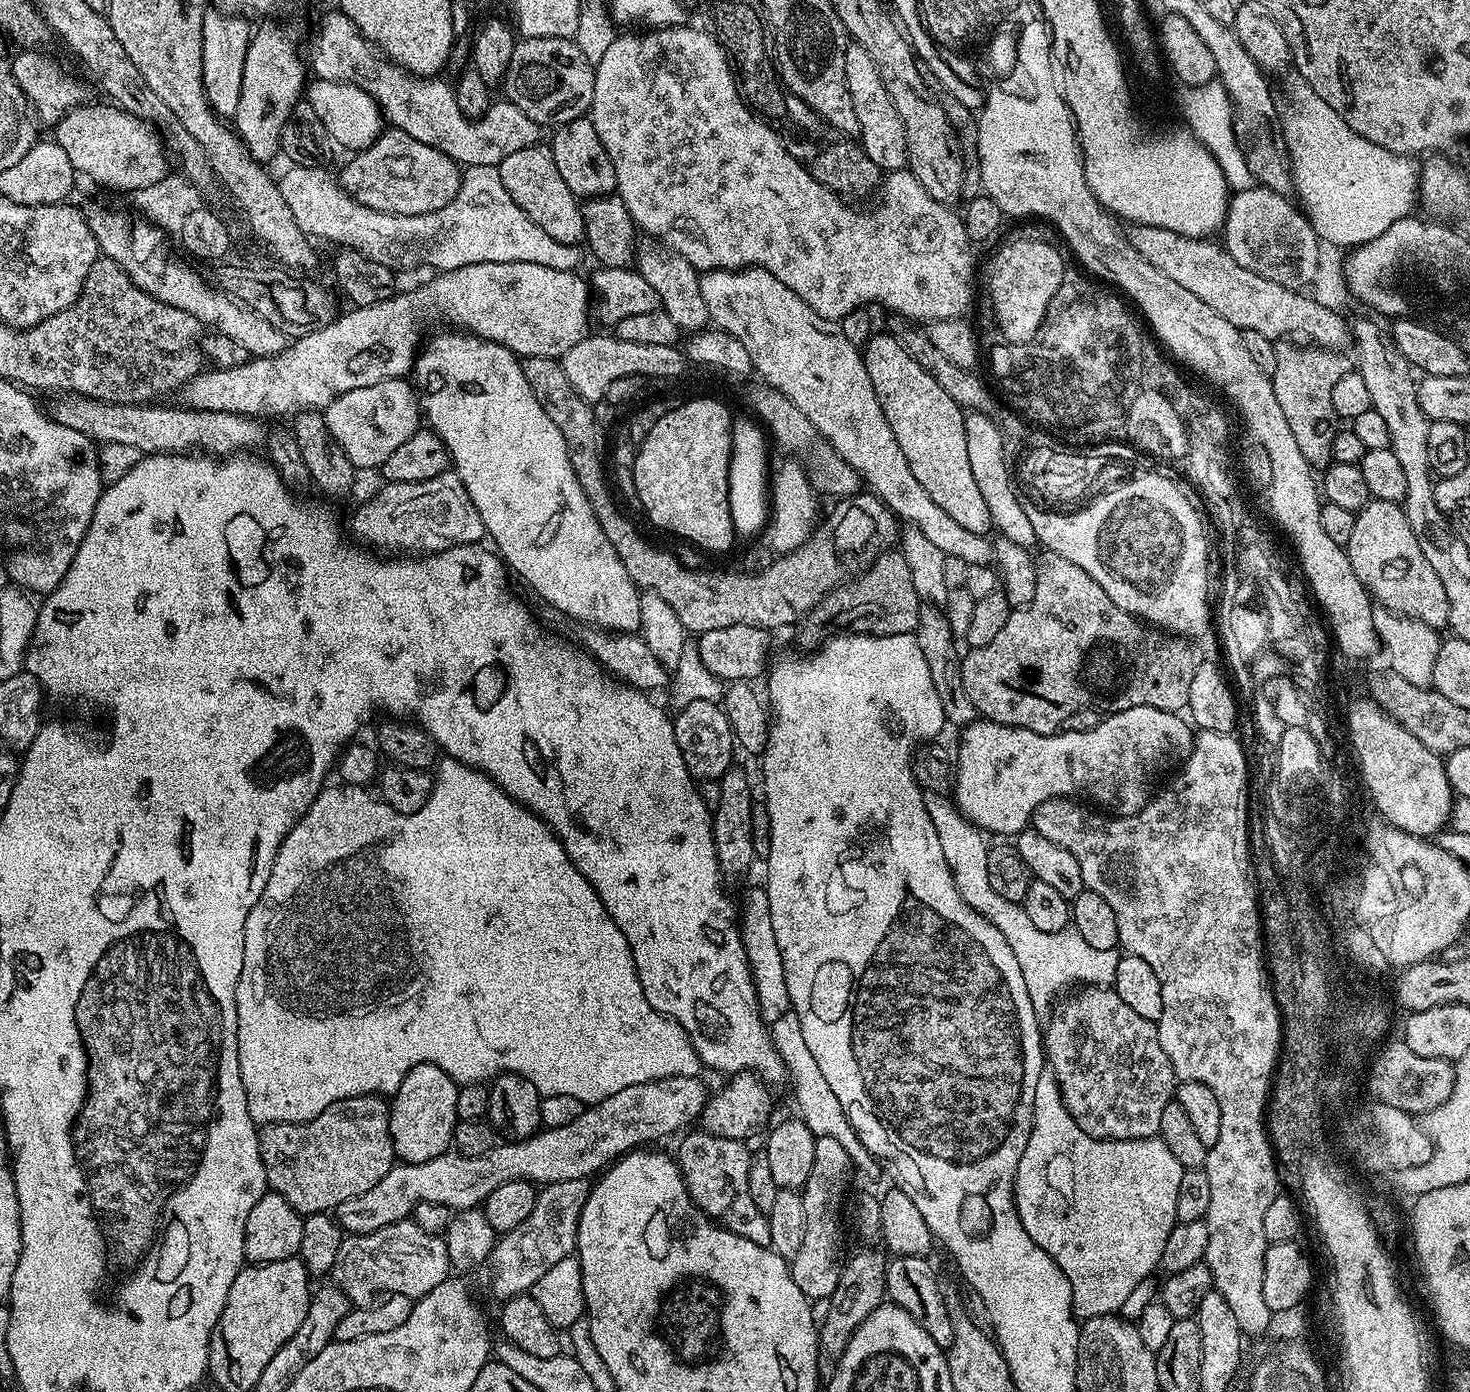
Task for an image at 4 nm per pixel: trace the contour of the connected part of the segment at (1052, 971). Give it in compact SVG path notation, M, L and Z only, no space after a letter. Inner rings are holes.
M924 792L924 802L926 804L926 814L930 814L930 822L934 822L934 830L938 833L938 842L942 845L942 854L946 858L946 866L950 866L950 874L952 875L952 881L956 883L958 894L962 894L962 898L975 912L987 916L989 922L994 926L998 926L998 930L1002 930L1002 938L1006 938L1006 942L1014 950L1014 958L1018 958L1018 966L1022 966L1022 978L1026 978L1026 990L1030 994L1030 1002L1034 1006L1037 1017L1047 1017L1054 1008L1052 999L1063 988L1070 987L1075 980L1084 980L1080 982L1115 981L1118 962L1121 958L1121 953L1116 948L1098 950L1097 947L1090 946L1090 942L1086 942L1086 938L1082 938L1082 934L1078 934L1078 930L1071 926L1058 933L1047 933L1038 930L1033 922L1030 922L1030 918L1024 913L1024 909L1021 908L1019 903L1007 901L990 886L986 866L990 844L989 841L984 841L986 839L985 833L977 828L975 824L969 822L945 793Z

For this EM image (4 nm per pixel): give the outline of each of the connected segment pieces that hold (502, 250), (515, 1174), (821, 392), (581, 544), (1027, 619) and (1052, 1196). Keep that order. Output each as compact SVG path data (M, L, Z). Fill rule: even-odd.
M497 165L465 167L454 199L442 206L442 210L430 210L430 214L417 216L370 210L370 206L362 206L346 194L335 179L327 180L321 168L292 166L278 180L294 222L298 222L309 238L352 248L393 270L399 269L399 248L416 246L423 246L425 262L436 268L432 270L437 273L474 266L478 262L538 262L538 266L551 266L553 270L579 269L581 249L550 238L542 226L534 223L516 205L514 198L510 198L506 186L502 186Z
M667 1076L665 1080L651 1080L645 1084L626 1086L626 1090L618 1090L618 1094L610 1094L610 1098L593 1103L581 1111L566 1126L544 1128L525 1140L516 1140L513 1144L497 1143L489 1152L478 1157L464 1157L455 1150L444 1150L439 1154L429 1155L415 1162L393 1163L391 1170L371 1190L366 1190L358 1198L350 1198L334 1209L337 1224L345 1233L361 1236L374 1230L382 1230L399 1220L407 1220L420 1203L436 1203L456 1212L467 1212L470 1208L480 1208L484 1199L498 1186L506 1186L511 1180L526 1180L537 1186L557 1184L567 1180L587 1181L588 1176L595 1177L601 1170L609 1167L614 1158L619 1158L629 1150L639 1149L647 1140L656 1140L659 1136L668 1136L676 1128L676 1116L696 1116L705 1111L706 1096L699 1079L691 1076Z
M716 268L713 272L705 272L701 275L700 290L702 299L706 302L709 321L719 331L729 332L731 336L738 338L738 342L742 342L742 346L746 346L746 354L750 354L750 362L755 375L760 375L764 379L761 381L767 387L776 388L782 394L786 394L786 398L790 398L790 402L794 402L794 406L798 406L798 410L802 410L802 414L806 414L806 418L810 418L810 422L815 426L817 432L828 441L828 445L859 474L861 481L867 485L872 495L878 497L892 511L893 516L903 521L905 525L922 530L922 534L926 534L926 538L930 538L930 542L934 542L934 546L938 546L938 550L942 550L945 556L962 558L962 562L966 562L968 565L993 563L993 541L991 539L988 541L987 535L979 536L970 530L965 530L962 526L958 526L958 522L954 522L954 518L950 518L950 514L946 514L946 510L942 510L942 506L938 506L938 502L934 502L934 498L930 498L930 494L926 494L922 482L918 482L918 478L914 478L913 472L910 471L910 462L906 462L906 454L902 454L902 446L898 446L898 438L894 438L894 430L890 430L890 422L886 422L886 414L882 414L882 406L878 406L878 394L874 394L874 382L870 382L870 374L866 374L861 349L855 348L850 342L850 338L846 338L846 334L842 334L842 326L839 322L822 318L822 314L814 314L814 310L810 310L810 306L806 306L806 302L802 302L802 298L798 298L798 294L794 294L794 290L790 290L790 286L778 282L778 278L774 278L774 274L761 268L741 268L734 272Z
M444 330L441 336L436 336L432 341L423 345L422 351L416 357L414 365L414 384L417 389L424 388L424 394L419 397L419 407L426 413L427 427L439 434L442 442L448 448L451 463L454 471L460 477L460 481L466 486L474 506L484 523L485 533L496 545L495 551L502 557L505 565L512 568L549 604L552 608L557 608L564 616L573 616L584 626L593 628L606 628L613 632L635 633L638 628L637 617L634 615L634 585L631 578L626 574L626 566L615 553L614 546L606 538L606 534L600 531L598 518L595 517L594 510L586 498L580 483L576 481L576 475L572 469L572 463L568 457L568 444L562 438L562 430L550 422L550 414L542 410L538 398L534 398L534 390L530 382L526 382L523 363L518 359L516 353L510 351L506 346L495 344L489 340L484 340L480 336L473 336L463 330Z
M1044 550L1041 553L1041 556L1037 555L1034 560L1036 565L1034 598L1030 598L1030 602L1021 608L1013 608L1010 618L1006 618L1006 626L1002 626L1002 631L991 642L986 642L986 646L973 648L963 653L960 661L962 686L966 690L966 694L970 694L970 702L974 702L977 713L986 720L993 720L1015 728L1034 730L1034 734L1046 734L1047 736L1061 731L1065 720L1083 708L1099 709L1101 713L1111 714L1130 710L1134 706L1154 706L1158 710L1183 713L1188 706L1190 685L1194 679L1194 673L1206 658L1205 653L1200 653L1200 648L1196 645L1199 643L1187 636L1178 636L1155 626L1149 626L1145 621L1131 616L1129 612L1122 610L1122 606L1118 606L1114 602L1114 598L1110 598L1110 594L1106 594L1106 590L1102 590L1102 586L1098 586L1098 582L1094 582L1094 578L1090 578L1090 574L1086 574L1086 570L1082 570L1082 566L1074 566L1074 562L1070 562L1070 558L1062 558L1062 554L1057 552Z
M1045 1070L1038 1078L1038 1086L1034 1086L1034 1114L1032 1115L1032 1129L1030 1130L1030 1142L1026 1142L1026 1150L1022 1150L1022 1162L1018 1162L1016 1171L1016 1181L1012 1187L1012 1198L1016 1201L1016 1213L1030 1238L1058 1262L1062 1274L1070 1282L1072 1291L1072 1311L1076 1314L1077 1321L1083 1322L1095 1316L1111 1316L1119 1313L1122 1302L1130 1298L1134 1291L1134 1286L1138 1282L1145 1280L1147 1276L1153 1275L1160 1268L1162 1250L1166 1250L1166 1238L1170 1238L1170 1230L1178 1222L1176 1211L1178 1210L1178 1188L1181 1185L1185 1168L1170 1154L1170 1150L1159 1138L1151 1140L1095 1140L1093 1136L1088 1136L1070 1118L1070 1110L1066 1110L1064 1099L1060 1097L1060 1087L1050 1070Z

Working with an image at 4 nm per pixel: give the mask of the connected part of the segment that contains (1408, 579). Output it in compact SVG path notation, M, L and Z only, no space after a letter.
M1369 499L1368 505L1356 513L1354 531L1346 551L1350 558L1350 566L1354 566L1354 574L1358 574L1358 578L1368 590L1368 595L1379 607L1388 608L1399 616L1421 620L1426 622L1426 626L1437 630L1448 628L1446 589L1442 587L1438 574L1434 574L1430 562L1426 562L1422 546L1418 546L1418 538L1414 538L1414 530L1410 530L1410 522L1406 522L1406 514L1399 503Z

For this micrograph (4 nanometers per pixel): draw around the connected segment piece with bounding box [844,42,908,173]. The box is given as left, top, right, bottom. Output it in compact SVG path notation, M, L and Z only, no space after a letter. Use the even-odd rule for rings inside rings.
M849 43L844 51L844 69L846 70L846 90L850 90L850 102L854 102L854 118L858 118L858 143L864 153L885 173L901 171L908 163L906 154L906 130L902 126L902 118L898 118L898 110L894 110L894 102L890 102L890 94L886 94L886 86L882 86L882 78L878 75L878 68L874 66L874 58L861 44Z

